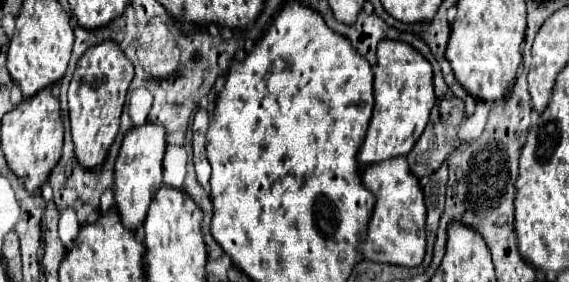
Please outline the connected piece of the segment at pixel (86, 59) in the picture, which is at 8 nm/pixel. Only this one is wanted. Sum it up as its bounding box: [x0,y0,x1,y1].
[68,40,134,168]

